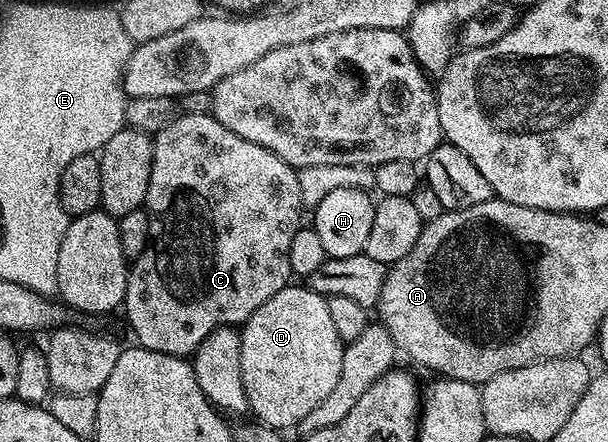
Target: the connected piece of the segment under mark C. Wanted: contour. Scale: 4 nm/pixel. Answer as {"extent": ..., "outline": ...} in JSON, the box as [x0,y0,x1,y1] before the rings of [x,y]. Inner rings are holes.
{"extent":[122,113,305,357],"outline":[[[211,113],[205,115],[184,115],[177,114],[163,129],[155,132],[154,157],[150,169],[150,185],[148,186],[148,198],[146,210],[150,221],[150,233],[148,243],[141,255],[135,256],[128,273],[128,284],[122,304],[122,312],[128,318],[132,331],[136,334],[135,342],[146,349],[154,349],[158,353],[167,355],[178,355],[181,357],[191,356],[198,349],[198,345],[211,331],[220,327],[243,325],[257,309],[274,293],[278,293],[286,286],[289,286],[293,278],[290,269],[290,241],[294,241],[294,233],[302,226],[300,211],[305,210],[302,201],[302,189],[300,188],[300,177],[297,168],[289,165],[286,161],[262,144],[248,141],[238,133],[234,133],[222,121],[218,121]]]}

